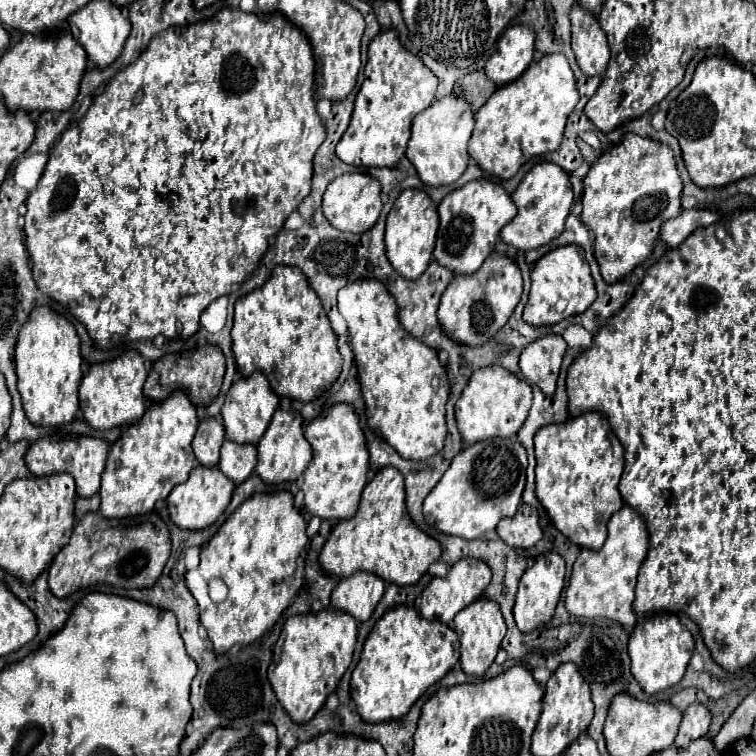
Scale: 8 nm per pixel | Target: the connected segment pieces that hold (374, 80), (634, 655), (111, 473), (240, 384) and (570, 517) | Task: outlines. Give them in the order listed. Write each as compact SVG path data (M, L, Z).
M395 30L379 32L369 44L365 80L355 98L351 124L335 146L337 156L351 166L393 168L405 154L413 118L435 100L437 76L407 48L401 46Z
M659 612L641 618L637 628L629 638L629 656L631 656L631 672L639 686L647 694L657 694L667 690L683 678L689 658L695 652L695 642L687 626L679 620L679 616L671 612Z
M175 392L163 402L151 404L143 418L127 428L111 446L107 466L101 474L101 516L133 518L155 510L159 500L165 500L171 490L185 482L195 466L191 440L197 432L195 406L183 392Z
M255 372L253 376L237 380L237 384L229 388L229 396L225 398L225 404L221 410L223 424L225 424L225 436L237 444L257 444L257 440L261 440L261 436L265 434L273 418L273 412L277 410L277 404L279 404L279 396L273 392L263 372Z
M597 412L569 418L565 424L547 424L535 436L535 496L555 528L573 544L589 550L599 550L605 544L607 522L623 506L617 490L625 464L623 446L617 436L615 446L609 438L609 422Z

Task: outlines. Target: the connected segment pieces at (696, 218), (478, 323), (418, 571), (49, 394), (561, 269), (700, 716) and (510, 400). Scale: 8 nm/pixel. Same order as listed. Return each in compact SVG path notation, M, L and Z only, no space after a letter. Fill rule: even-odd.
M691 208L691 210L681 210L681 214L673 220L667 220L665 226L661 226L661 238L667 246L675 248L681 244L687 236L691 236L697 228L715 224L721 216L717 212L711 212L707 208Z
M491 252L485 264L473 276L455 276L441 296L437 320L445 336L457 344L481 346L489 342L509 320L521 300L523 278L515 260Z
M385 466L379 470L375 478L363 488L361 504L357 514L351 520L341 520L329 534L319 562L321 568L339 578L347 578L359 570L373 572L381 576L385 582L393 582L399 586L417 584L417 580L427 572L427 568L439 560L443 548L441 544L421 532L413 520L405 520L405 484L403 476L397 468Z
M37 308L29 316L29 324L21 328L15 348L19 394L23 400L25 416L45 428L69 424L79 410L79 382L83 378L79 354L79 336L73 324L51 308Z
M575 244L559 246L547 252L541 260L535 262L531 272L531 292L529 302L523 312L523 320L531 326L551 326L569 316L585 312L595 300L595 282L589 272L589 264L583 258L583 252Z
M691 704L683 712L675 744L677 746L689 746L689 742L707 734L709 724L711 724L711 712L707 710L707 706L705 704Z
M487 366L473 372L469 378L461 398L455 406L455 418L457 428L461 432L461 438L465 444L473 444L485 438L509 438L517 434L517 430L523 426L527 412L531 408L533 394L531 386L517 378L515 374L507 372L501 366Z

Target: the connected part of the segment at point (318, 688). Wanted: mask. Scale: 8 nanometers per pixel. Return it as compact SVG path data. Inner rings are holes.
M327 608L321 612L307 612L287 618L283 634L281 658L269 672L269 682L291 720L309 722L325 704L327 696L337 688L337 682L353 660L357 622L347 612Z

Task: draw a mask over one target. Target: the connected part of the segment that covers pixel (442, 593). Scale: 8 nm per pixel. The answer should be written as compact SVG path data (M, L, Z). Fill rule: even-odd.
M463 558L451 566L445 578L433 578L421 592L419 600L419 612L427 620L439 620L443 624L449 624L459 610L463 610L467 604L477 600L487 584L491 582L491 570L485 562L477 558Z

